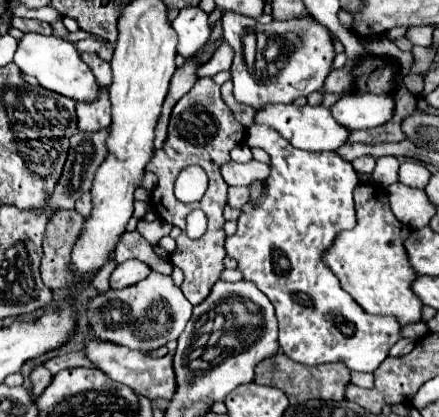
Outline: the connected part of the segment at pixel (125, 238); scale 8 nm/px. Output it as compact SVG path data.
M125 232L121 236L121 242L115 248L115 262L125 262L125 260L139 260L147 264L153 272L161 272L161 274L173 272L173 266L169 262L159 260L151 250L151 244L143 240L139 232Z

